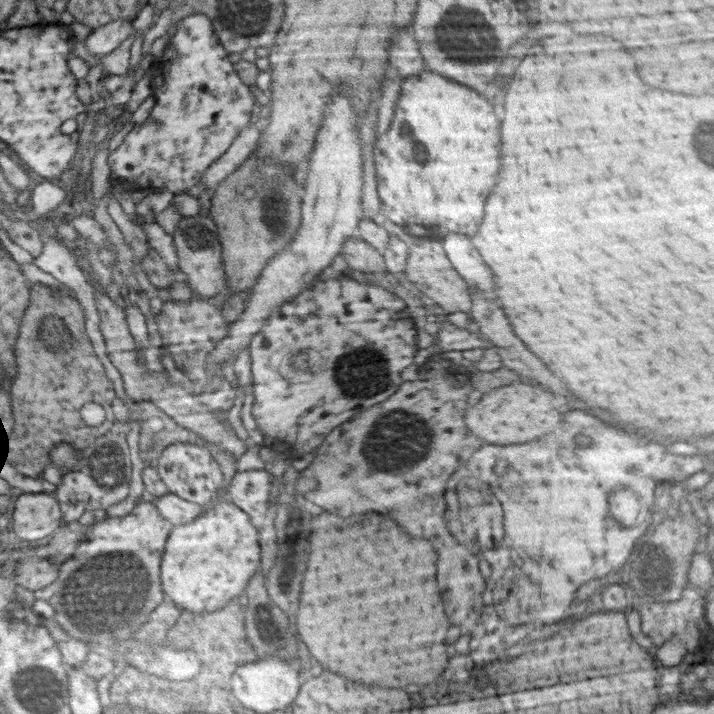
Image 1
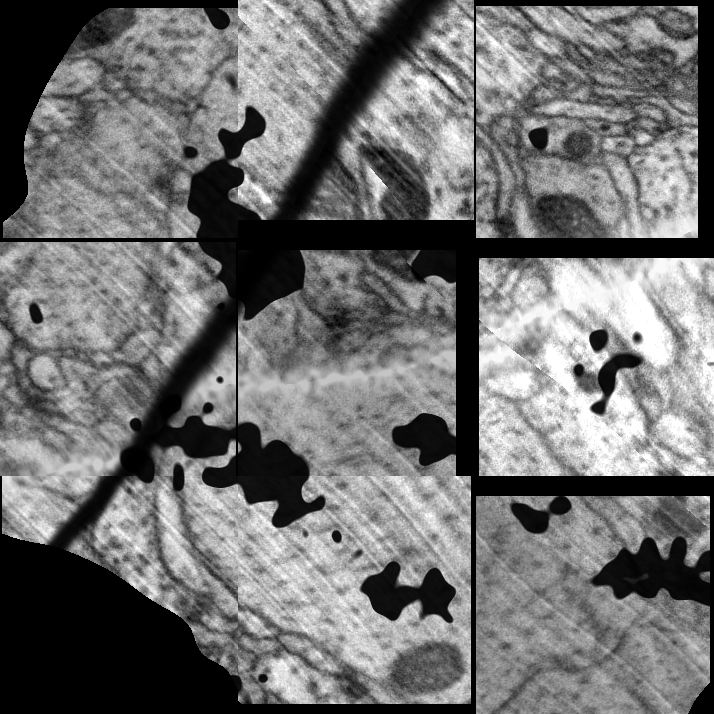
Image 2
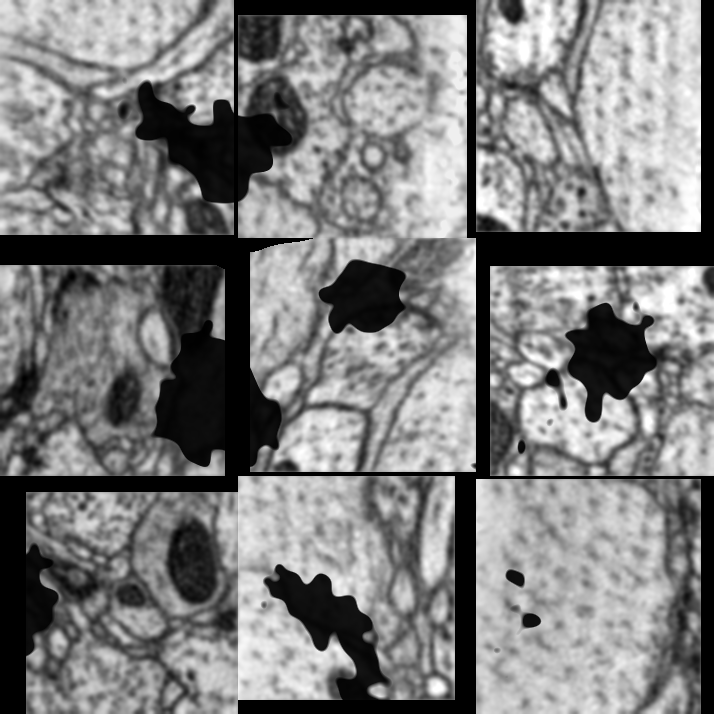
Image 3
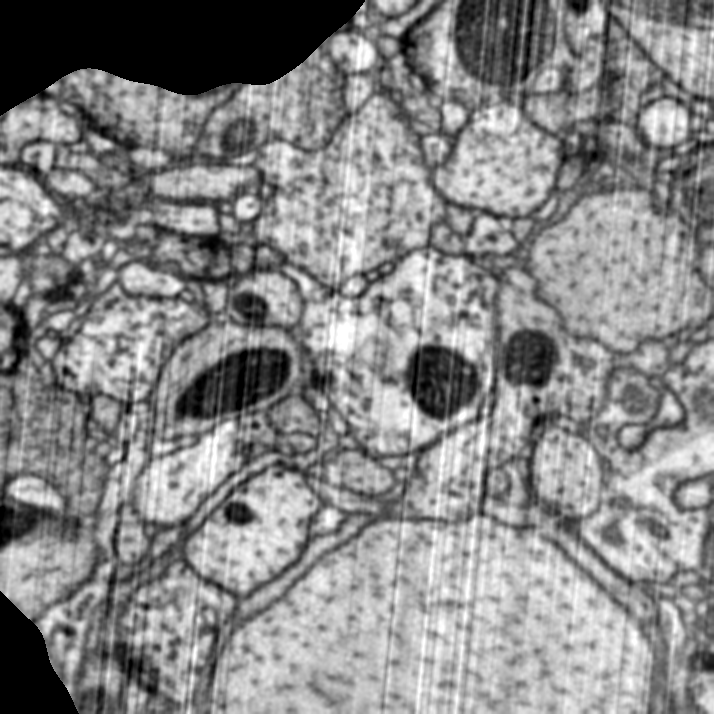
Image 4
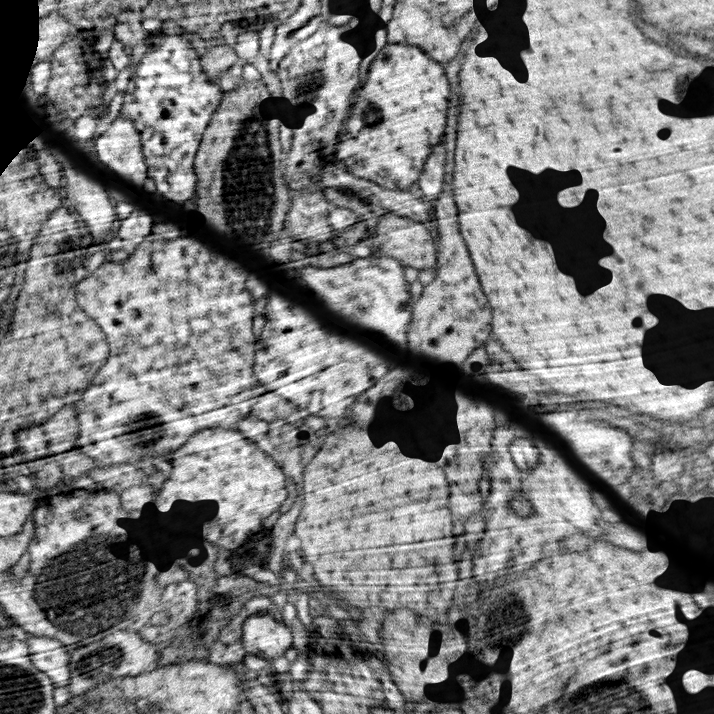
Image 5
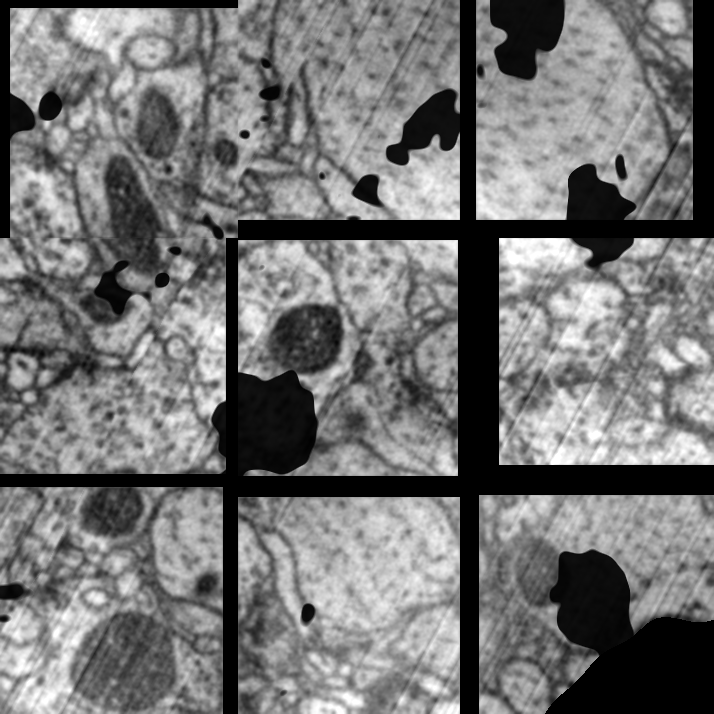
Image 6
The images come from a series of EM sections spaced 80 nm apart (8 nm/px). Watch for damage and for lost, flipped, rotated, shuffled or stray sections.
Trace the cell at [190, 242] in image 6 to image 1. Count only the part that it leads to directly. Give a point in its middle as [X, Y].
[360, 255]

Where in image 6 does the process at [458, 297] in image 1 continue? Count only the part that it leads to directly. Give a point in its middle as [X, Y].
[292, 195]

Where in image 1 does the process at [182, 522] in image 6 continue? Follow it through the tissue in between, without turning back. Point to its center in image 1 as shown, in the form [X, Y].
[204, 562]

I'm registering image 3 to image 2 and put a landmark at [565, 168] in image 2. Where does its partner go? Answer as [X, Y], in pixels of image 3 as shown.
[153, 594]

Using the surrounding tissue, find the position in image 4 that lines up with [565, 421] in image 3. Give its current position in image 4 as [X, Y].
[513, 140]

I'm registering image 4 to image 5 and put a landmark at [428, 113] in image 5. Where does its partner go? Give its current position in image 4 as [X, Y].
[264, 555]

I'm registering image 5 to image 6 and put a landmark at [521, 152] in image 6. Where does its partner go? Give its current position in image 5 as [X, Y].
[615, 287]

